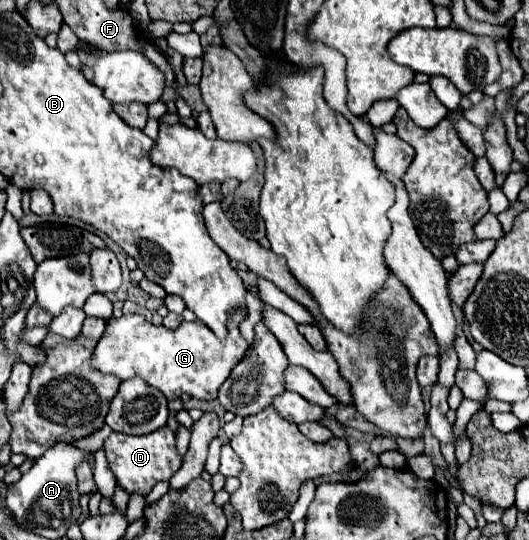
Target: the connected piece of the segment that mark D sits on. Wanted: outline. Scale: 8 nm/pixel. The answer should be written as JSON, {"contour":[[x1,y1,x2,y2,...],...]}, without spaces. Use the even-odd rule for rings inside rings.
{"contour":[[169,427,157,429,155,433,149,433,143,437,111,433,105,445,105,453,107,453,107,461,109,461,111,471,115,473,117,483,125,487,129,493,139,491,147,495,157,481,169,481,171,475,181,465,181,457,175,449,175,433]]}

